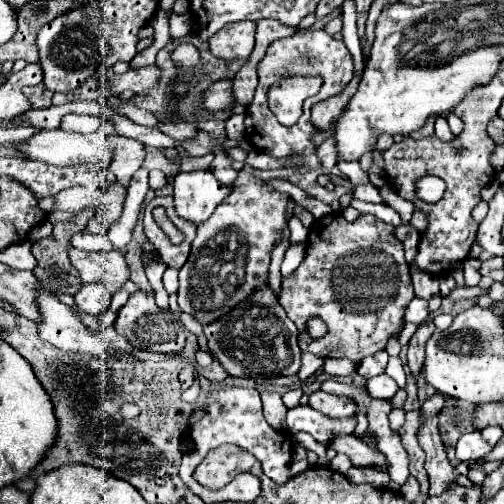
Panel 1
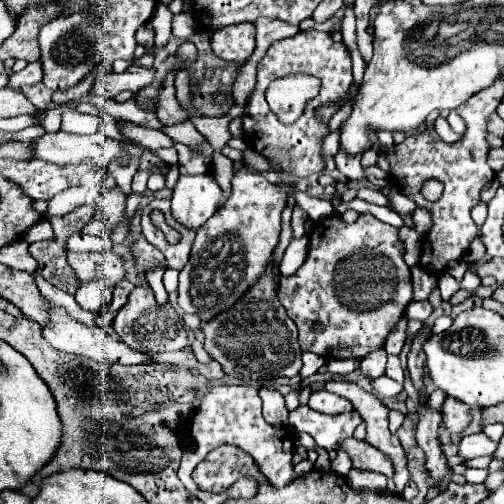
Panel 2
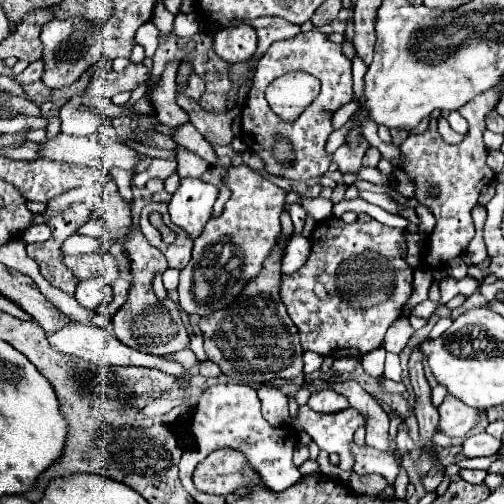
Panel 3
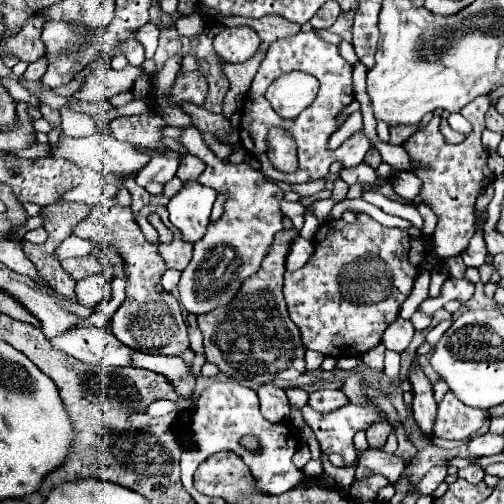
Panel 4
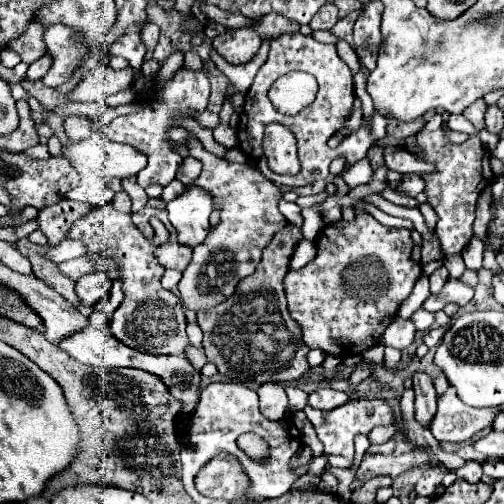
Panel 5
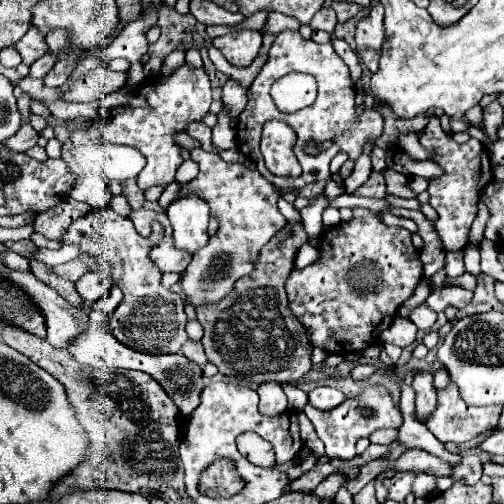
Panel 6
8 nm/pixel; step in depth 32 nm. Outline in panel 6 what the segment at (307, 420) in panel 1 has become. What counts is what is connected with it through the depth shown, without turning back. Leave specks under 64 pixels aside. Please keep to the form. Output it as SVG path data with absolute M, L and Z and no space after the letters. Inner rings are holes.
M370 386L358 398L346 400L344 404L336 406L334 410L318 410L306 404L304 414L314 424L318 438L326 446L328 458L354 458L356 456L356 440L362 436L370 436L376 428L400 428L402 426L402 412L394 408L390 392L384 386Z

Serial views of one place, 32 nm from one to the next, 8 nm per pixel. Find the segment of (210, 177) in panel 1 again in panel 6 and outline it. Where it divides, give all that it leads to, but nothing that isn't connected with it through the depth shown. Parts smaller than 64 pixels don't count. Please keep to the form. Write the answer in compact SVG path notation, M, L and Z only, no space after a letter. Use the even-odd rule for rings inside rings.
M190 192L188 196L176 198L168 206L168 218L174 228L174 244L194 254L204 242L208 242L208 218L210 206L202 196Z

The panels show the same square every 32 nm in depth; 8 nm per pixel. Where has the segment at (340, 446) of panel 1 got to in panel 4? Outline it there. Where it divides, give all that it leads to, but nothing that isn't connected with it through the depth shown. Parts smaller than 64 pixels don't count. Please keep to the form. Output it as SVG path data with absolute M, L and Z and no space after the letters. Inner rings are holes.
M366 448L358 452L358 464L356 464L358 478L370 474L382 474L384 478L390 480L390 484L394 484L402 472L404 472L404 458L400 456L386 454L384 450L376 450L376 448Z

